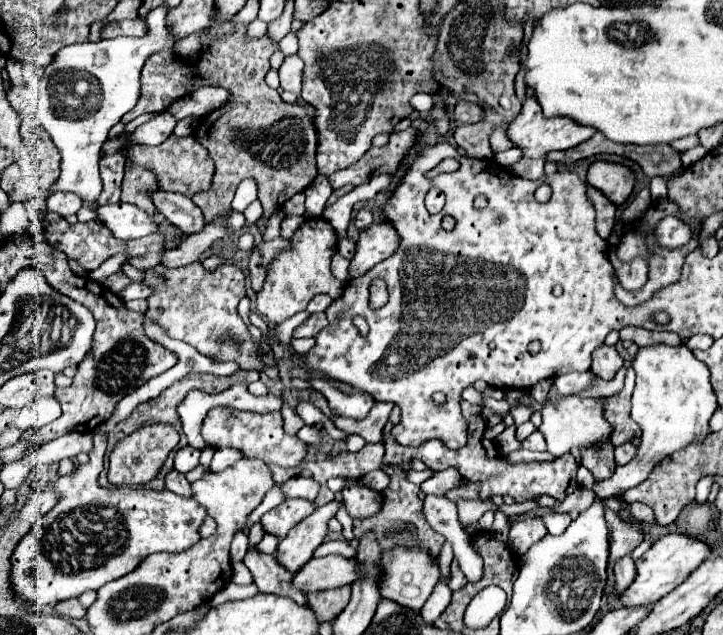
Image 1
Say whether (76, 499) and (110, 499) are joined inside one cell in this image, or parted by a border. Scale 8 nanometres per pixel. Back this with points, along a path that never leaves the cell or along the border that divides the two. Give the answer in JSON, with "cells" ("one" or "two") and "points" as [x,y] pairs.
{"cells":"one","points":[[93,496]]}

